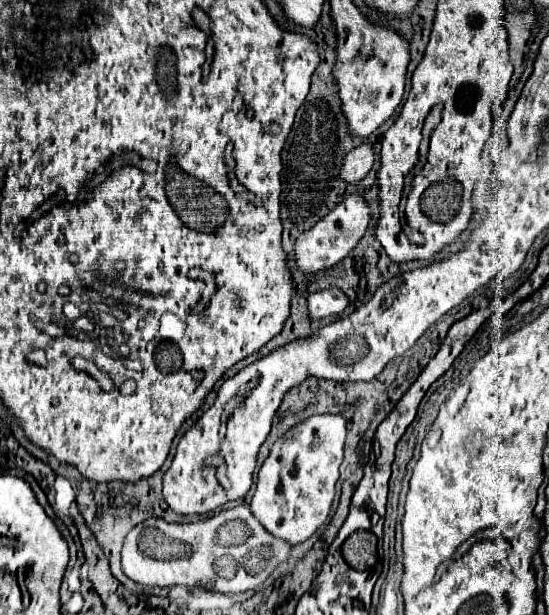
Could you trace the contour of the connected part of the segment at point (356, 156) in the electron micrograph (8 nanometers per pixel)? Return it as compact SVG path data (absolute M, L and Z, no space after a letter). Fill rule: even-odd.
M363 143L355 147L351 153L347 153L347 157L343 159L339 179L345 183L357 183L369 173L371 167L373 167L373 151L369 145Z

